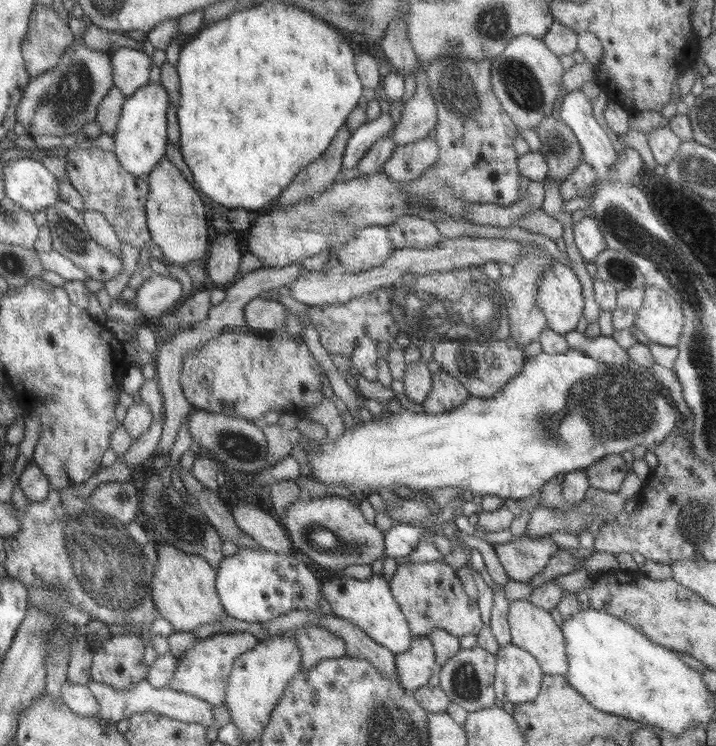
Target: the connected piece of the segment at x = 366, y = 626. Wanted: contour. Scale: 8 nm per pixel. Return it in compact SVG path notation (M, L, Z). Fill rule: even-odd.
M373 574L366 580L334 578L322 584L322 595L330 603L334 615L361 627L370 638L374 639L374 642L381 643L398 655L410 650L413 644L413 632L410 632L409 621L405 614L402 614L401 606L397 600L394 600L390 588L382 574Z

